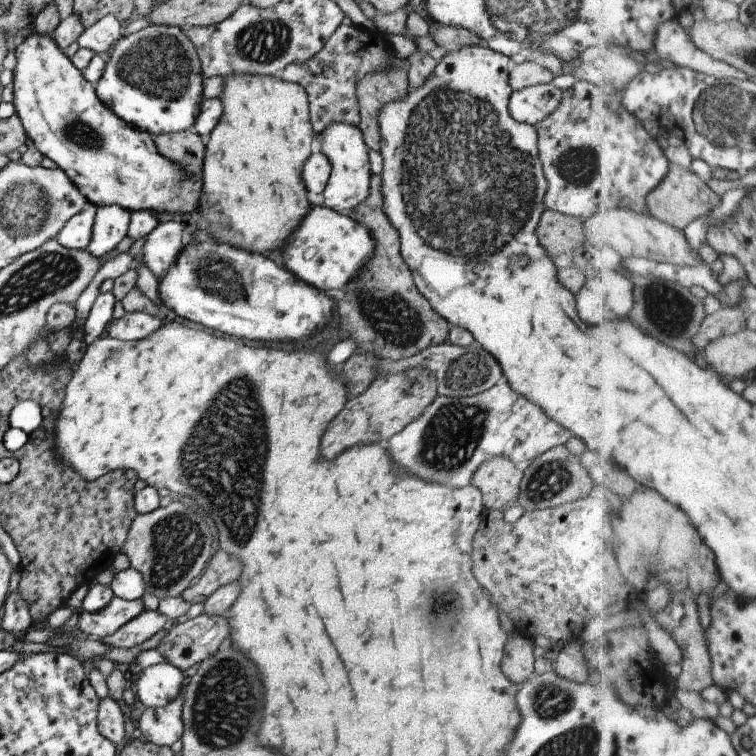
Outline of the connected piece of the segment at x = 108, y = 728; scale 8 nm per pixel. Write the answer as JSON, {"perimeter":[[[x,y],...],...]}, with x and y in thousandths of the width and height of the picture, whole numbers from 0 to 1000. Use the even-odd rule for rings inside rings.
{"perimeter":[[[146,919],[131,927],[128,937],[128,964],[135,974],[151,984],[159,984],[167,974],[164,967],[165,947],[156,927]]]}

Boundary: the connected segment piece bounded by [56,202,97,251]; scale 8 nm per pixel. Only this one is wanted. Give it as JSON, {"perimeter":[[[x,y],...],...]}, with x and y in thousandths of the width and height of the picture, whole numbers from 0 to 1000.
{"perimeter":[[[116,270],[99,283],[75,310],[75,319],[87,328],[101,331],[115,331],[122,315],[123,294],[128,272]]]}

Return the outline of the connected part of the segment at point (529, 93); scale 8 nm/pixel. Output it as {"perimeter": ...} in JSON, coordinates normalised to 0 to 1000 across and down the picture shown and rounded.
{"perimeter":[[[726,111],[704,112],[679,120],[673,134],[673,151],[688,163],[706,165],[738,143],[743,120]]]}

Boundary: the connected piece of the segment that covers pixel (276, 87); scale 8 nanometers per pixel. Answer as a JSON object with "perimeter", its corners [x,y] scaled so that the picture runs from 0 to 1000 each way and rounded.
{"perimeter":[[[307,98],[298,103],[299,114],[291,128],[296,148],[291,161],[286,164],[283,172],[278,177],[278,185],[271,192],[271,209],[269,213],[267,238],[269,238],[269,255],[263,265],[263,272],[261,275],[265,286],[278,295],[278,300],[266,303],[272,307],[275,312],[280,312],[286,320],[299,320],[299,323],[310,323],[312,328],[323,328],[328,333],[354,333],[354,331],[362,331],[362,328],[370,328],[378,315],[382,316],[384,307],[394,299],[394,294],[402,288],[402,283],[407,280],[410,270],[414,269],[410,261],[410,267],[405,262],[405,249],[402,249],[402,241],[397,235],[399,222],[402,217],[410,209],[413,204],[411,193],[413,185],[415,185],[415,173],[413,172],[410,161],[410,146],[407,143],[407,130],[405,122],[399,119],[399,114],[394,114],[386,108],[376,108],[370,106],[370,102],[362,101],[325,101],[325,98]]]}

